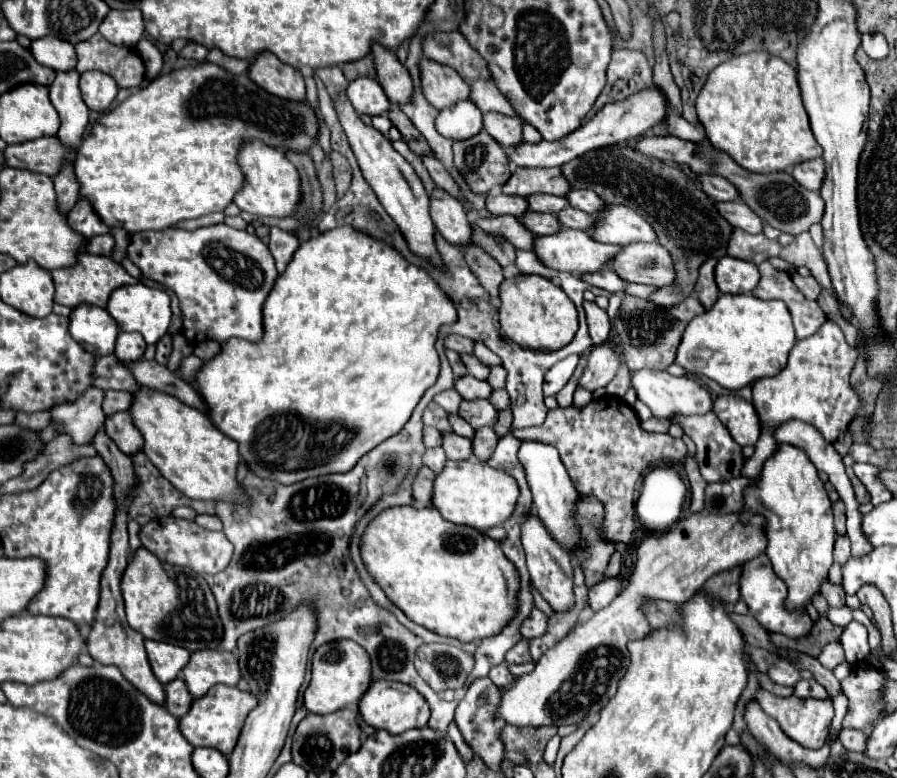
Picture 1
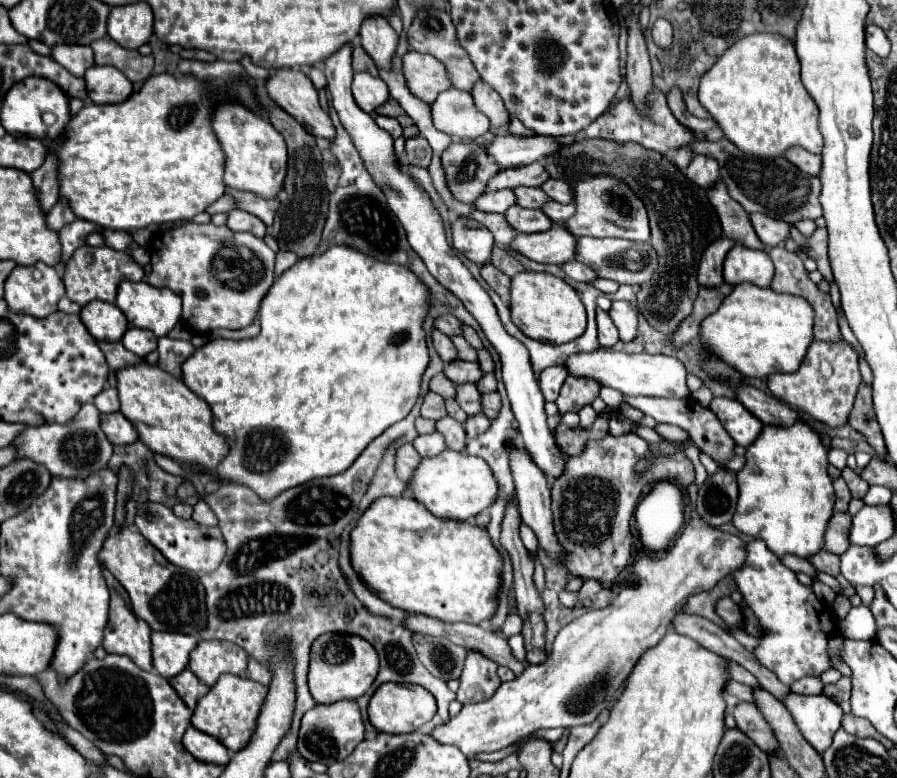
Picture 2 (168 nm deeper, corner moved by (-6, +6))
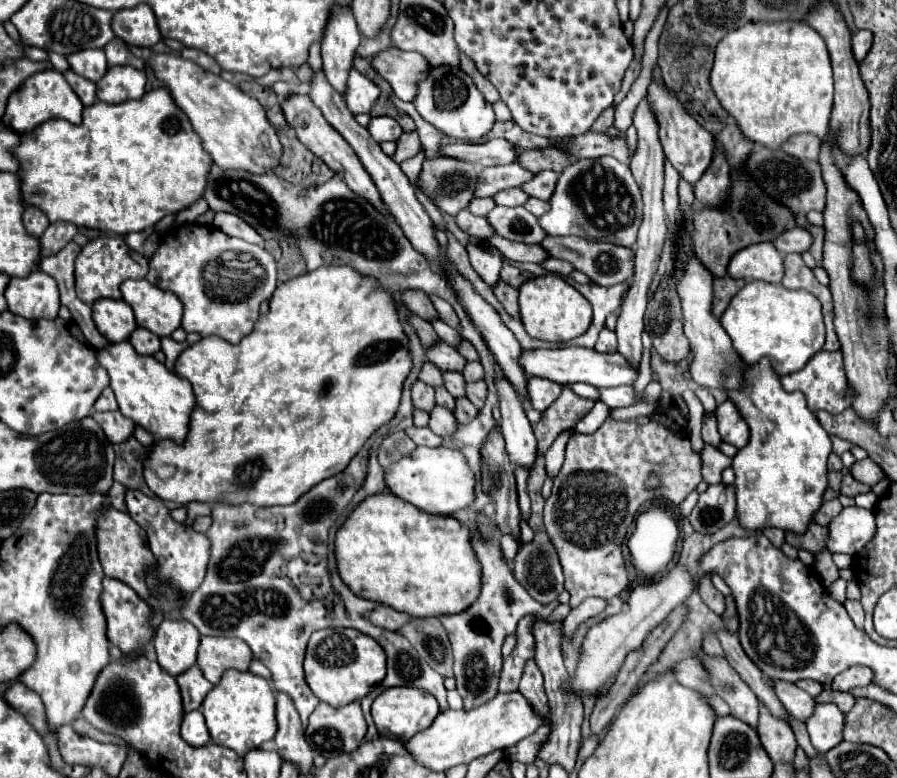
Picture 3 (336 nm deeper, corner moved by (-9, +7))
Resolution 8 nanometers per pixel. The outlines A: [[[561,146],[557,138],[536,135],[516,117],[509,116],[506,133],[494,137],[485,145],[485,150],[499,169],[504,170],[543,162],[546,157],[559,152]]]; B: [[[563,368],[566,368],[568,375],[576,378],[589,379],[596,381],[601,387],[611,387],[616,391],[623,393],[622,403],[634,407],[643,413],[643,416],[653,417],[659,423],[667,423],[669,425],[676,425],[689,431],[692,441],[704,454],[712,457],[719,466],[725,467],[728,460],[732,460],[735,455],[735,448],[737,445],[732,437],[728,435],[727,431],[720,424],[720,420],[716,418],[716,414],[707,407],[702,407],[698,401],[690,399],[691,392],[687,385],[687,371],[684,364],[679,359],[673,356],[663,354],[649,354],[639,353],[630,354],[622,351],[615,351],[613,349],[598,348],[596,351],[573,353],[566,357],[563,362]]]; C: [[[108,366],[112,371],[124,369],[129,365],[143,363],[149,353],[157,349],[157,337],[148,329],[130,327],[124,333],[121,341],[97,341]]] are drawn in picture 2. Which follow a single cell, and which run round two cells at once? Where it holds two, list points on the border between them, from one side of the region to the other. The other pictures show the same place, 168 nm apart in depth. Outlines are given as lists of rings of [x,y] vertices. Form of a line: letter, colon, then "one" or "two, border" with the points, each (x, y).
A: two, border (506, 133), (519, 135), (534, 134)
B: two, border (623, 394), (664, 396), (666, 398), (689, 396)
C: two, border (121, 341), (126, 348), (143, 359)

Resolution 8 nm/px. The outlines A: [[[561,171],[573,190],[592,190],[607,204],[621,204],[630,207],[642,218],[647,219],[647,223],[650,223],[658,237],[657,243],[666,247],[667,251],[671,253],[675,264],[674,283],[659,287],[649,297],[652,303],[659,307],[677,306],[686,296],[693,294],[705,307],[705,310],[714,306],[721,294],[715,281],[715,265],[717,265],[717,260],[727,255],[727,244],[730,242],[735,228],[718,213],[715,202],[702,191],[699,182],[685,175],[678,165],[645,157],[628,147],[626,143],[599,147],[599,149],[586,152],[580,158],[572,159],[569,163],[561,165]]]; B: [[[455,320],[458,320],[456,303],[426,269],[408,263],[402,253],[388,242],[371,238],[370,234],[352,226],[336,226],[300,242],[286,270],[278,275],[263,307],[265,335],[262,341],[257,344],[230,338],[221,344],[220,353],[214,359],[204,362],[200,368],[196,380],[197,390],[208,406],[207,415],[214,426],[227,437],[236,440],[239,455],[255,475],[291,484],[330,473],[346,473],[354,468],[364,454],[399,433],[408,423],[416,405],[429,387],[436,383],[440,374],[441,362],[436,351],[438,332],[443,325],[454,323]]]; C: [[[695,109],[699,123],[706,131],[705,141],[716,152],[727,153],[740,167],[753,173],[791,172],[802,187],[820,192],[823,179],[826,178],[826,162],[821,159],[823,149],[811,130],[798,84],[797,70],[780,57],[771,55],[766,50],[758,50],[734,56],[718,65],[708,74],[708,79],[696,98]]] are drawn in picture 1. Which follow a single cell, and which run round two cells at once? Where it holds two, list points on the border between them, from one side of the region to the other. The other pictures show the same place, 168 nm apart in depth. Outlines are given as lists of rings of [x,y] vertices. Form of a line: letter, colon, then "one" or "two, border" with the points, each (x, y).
A: two, border (716, 260), (708, 258), (699, 267), (698, 276), (693, 286), (693, 293)
B: one
C: two, border (820, 158), (799, 162), (791, 171)

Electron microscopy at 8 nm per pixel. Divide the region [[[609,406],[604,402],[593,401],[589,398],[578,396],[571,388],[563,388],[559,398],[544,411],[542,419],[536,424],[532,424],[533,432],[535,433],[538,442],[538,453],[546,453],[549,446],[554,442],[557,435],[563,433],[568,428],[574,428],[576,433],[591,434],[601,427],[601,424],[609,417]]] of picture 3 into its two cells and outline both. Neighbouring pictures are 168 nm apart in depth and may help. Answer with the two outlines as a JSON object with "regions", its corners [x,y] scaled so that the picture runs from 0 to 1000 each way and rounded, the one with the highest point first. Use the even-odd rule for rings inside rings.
{"regions":[[[[630,496],[623,512],[606,528],[604,539],[593,545],[600,568],[600,582],[609,582],[621,559],[649,540],[662,521],[661,514],[644,509],[637,499]]],[[[663,515],[663,521],[659,528],[650,535],[649,540],[642,542],[638,550],[642,557],[659,558],[670,549],[670,545],[679,536],[679,522],[673,517]]]]}

